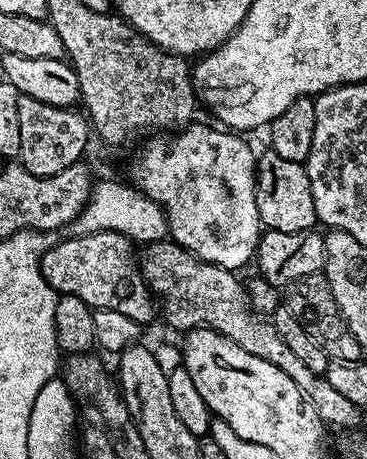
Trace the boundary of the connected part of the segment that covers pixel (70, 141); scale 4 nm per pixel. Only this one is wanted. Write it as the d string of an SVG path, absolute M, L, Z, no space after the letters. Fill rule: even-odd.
M19 96L19 159L20 165L40 178L55 176L71 164L82 161L81 153L91 136L91 126L80 109L43 104L31 96Z

